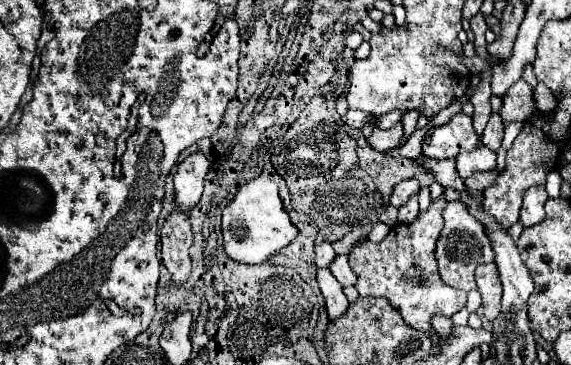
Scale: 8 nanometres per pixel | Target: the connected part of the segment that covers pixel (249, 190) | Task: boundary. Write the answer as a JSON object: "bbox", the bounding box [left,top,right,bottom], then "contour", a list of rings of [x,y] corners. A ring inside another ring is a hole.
{"bbox":[223,175,297,263],"contour":[[[259,175],[239,187],[235,199],[223,209],[223,247],[237,263],[263,263],[275,251],[287,247],[295,235],[297,229],[283,209],[277,183],[265,175]]]}

